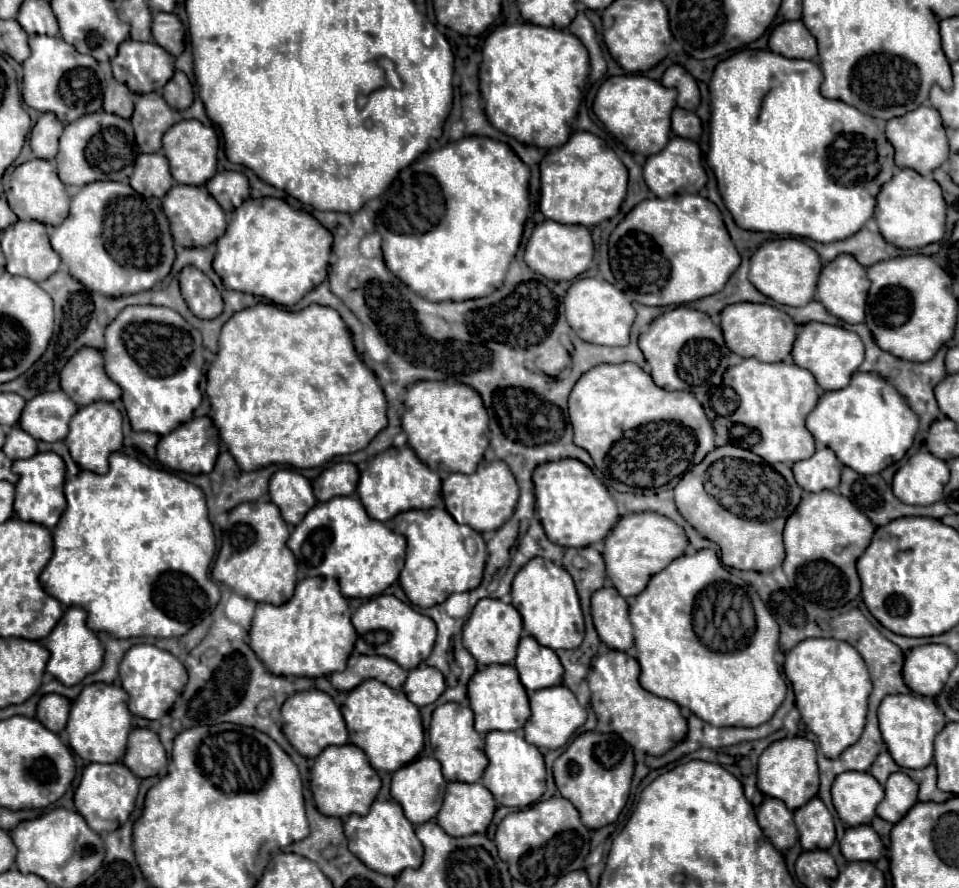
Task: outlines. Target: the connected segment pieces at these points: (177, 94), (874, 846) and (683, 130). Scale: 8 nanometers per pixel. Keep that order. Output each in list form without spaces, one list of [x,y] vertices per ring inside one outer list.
[[[176,71],[174,77],[164,85],[162,89],[162,95],[166,99],[166,103],[172,107],[172,109],[188,109],[194,101],[194,91],[192,91],[192,83],[190,79],[186,77],[186,73],[182,71]]]
[[[870,825],[848,827],[840,841],[842,855],[848,861],[878,861],[882,857],[882,841]]]
[[[676,107],[672,113],[672,131],[678,137],[686,139],[698,139],[702,133],[702,121],[696,113]]]

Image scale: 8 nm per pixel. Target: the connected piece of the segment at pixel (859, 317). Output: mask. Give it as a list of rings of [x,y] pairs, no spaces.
[[[838,255],[834,261],[824,265],[820,279],[818,279],[818,289],[816,289],[816,299],[822,301],[822,305],[834,313],[834,317],[846,321],[846,323],[862,323],[866,313],[866,297],[868,297],[870,281],[866,277],[866,269],[852,257],[852,255]]]

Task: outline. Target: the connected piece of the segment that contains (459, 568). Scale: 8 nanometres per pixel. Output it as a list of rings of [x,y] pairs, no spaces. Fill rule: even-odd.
[[[446,509],[398,513],[392,519],[392,529],[408,539],[406,565],[400,573],[400,585],[410,603],[432,607],[442,603],[452,593],[472,591],[480,585],[488,557],[486,542],[480,533],[456,523]]]

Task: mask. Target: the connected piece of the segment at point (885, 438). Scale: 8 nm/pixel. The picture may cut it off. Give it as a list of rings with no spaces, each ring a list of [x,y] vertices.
[[[854,373],[848,387],[828,391],[806,419],[808,431],[816,441],[828,445],[836,457],[860,475],[874,475],[900,461],[914,443],[918,415],[906,399],[876,373]]]

